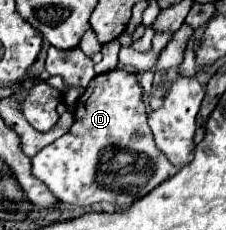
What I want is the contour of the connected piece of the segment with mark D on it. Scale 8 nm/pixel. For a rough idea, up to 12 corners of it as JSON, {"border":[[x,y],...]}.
{"border":[[137,74],[91,80],[31,158],[59,202],[129,206],[177,168]]}

